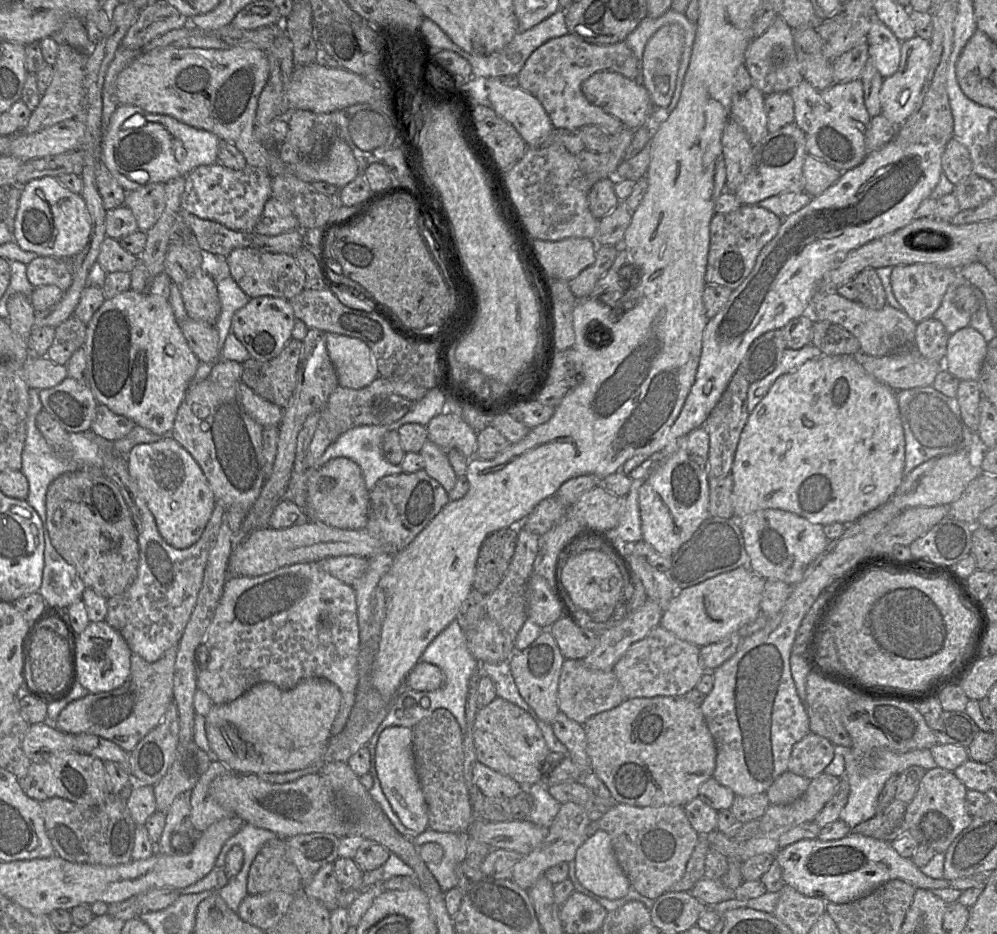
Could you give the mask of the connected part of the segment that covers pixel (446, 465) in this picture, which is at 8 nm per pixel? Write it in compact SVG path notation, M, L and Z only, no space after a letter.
M430 440L425 441L420 454L424 460L425 472L449 493L455 486L457 476L447 454Z

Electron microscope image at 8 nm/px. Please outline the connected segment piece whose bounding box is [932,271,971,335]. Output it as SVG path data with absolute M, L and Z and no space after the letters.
M957 271L956 279L948 287L939 308L932 316L943 324L948 335L952 335L970 324L971 315L960 311L954 304L955 291L964 281L966 280L963 279Z

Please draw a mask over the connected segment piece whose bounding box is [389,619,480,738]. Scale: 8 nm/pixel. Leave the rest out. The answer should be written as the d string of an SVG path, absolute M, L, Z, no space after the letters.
M453 620L450 624L448 624L433 640L432 642L427 646L427 648L424 650L424 652L422 653L421 657L420 657L420 661L422 662L427 662L427 663L431 663L431 664L434 664L436 665L437 667L439 667L441 669L441 671L443 672L444 674L444 677L445 677L445 684L437 689L437 690L434 690L434 691L414 691L414 690L411 690L411 689L408 689L406 687L404 687L399 693L398 695L395 697L395 699L393 700L393 704L389 707L389 708L392 708L392 711L395 710L395 712L397 712L398 710L403 710L404 708L407 708L404 704L404 701L406 698L410 697L410 698L413 698L414 699L414 704L412 705L412 707L410 708L407 708L408 712L410 714L413 714L414 717L417 718L417 720L421 720L423 719L424 717L430 715L434 710L436 709L446 709L448 710L454 717L455 719L457 720L458 724L460 725L460 728L462 730L462 733L463 733L463 738L464 738L464 734L466 732L466 714L465 714L465 707L466 707L466 701L467 701L467 695L468 695L468 692L469 692L469 687L470 687L470 684L471 684L471 680L474 678L474 677L479 677L479 662L471 655L471 653L469 652L468 650L468 647L467 647L467 641L466 641L466 635L465 633L462 631L462 629L460 628L459 626L459 623L457 622L457 620Z

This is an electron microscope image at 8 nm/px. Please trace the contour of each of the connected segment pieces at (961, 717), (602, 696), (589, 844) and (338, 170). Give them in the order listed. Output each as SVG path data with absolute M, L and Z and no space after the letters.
M943 711L932 732L938 744L954 744L967 748L979 731L974 720L964 711Z
M564 660L558 682L557 700L559 711L571 720L583 725L590 717L619 706L625 699L623 689L612 670L592 670L587 668L582 660Z
M597 830L577 849L576 877L586 889L597 896L616 900L627 895L630 882L619 866L610 836Z
M338 136L328 149L325 156L317 162L285 163L278 155L277 147L276 151L271 151L269 154L268 173L272 178L279 175L293 175L307 183L322 181L341 189L360 174L360 168L351 148L341 137Z

